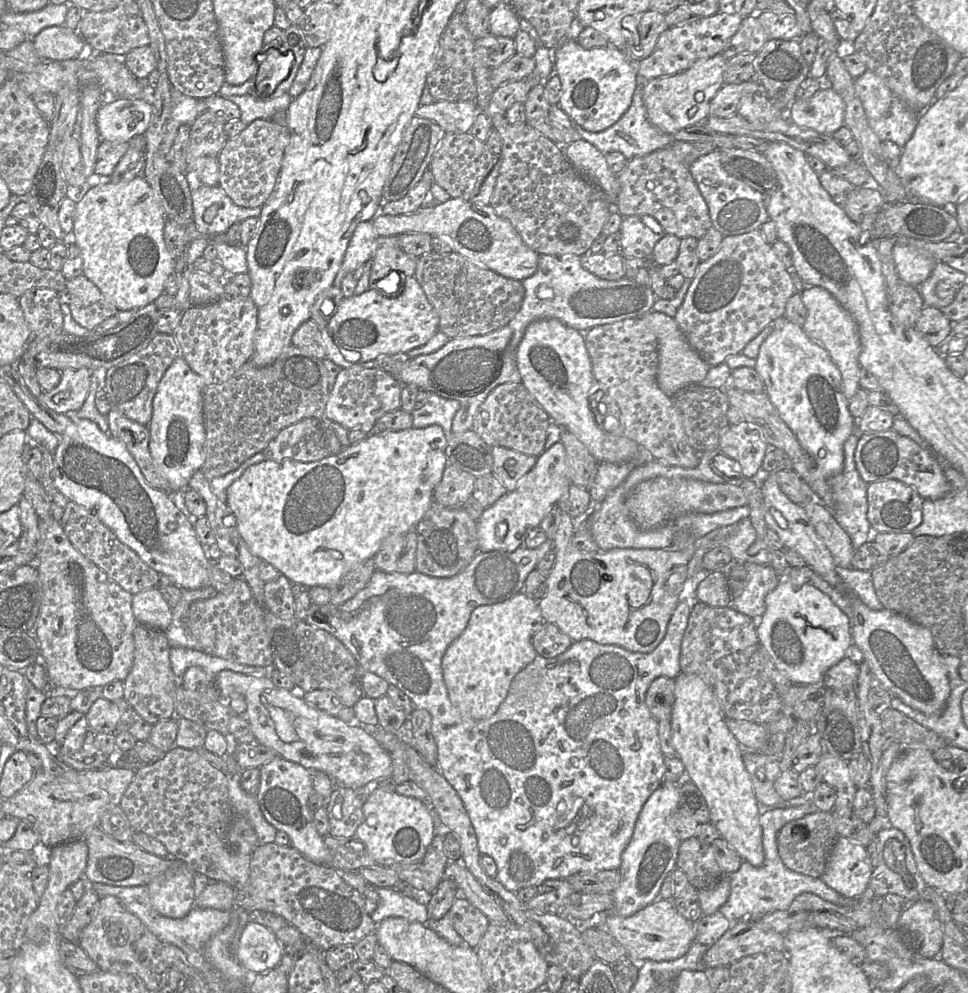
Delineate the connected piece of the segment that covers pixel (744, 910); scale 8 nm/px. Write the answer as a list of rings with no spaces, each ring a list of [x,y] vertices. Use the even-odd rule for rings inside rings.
[[[812,803],[800,806],[773,808],[760,816],[762,828],[762,844],[764,850],[764,862],[760,867],[755,867],[743,860],[740,868],[727,875],[730,880],[731,891],[729,898],[719,912],[731,923],[746,918],[764,916],[765,914],[787,910],[794,899],[802,893],[813,893],[825,901],[836,905],[849,903],[853,899],[846,899],[834,889],[826,885],[823,879],[800,874],[788,869],[782,862],[777,846],[777,834],[787,823],[800,819],[815,811]]]

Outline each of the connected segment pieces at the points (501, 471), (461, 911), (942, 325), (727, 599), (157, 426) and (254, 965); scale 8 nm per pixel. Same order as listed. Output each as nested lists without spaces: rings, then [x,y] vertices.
[[[500,446],[492,447],[492,455],[493,474],[507,491],[517,488],[520,480],[536,465],[538,457]]]
[[[460,895],[455,898],[448,914],[465,945],[476,948],[490,924],[488,918]]]
[[[931,306],[922,309],[914,328],[934,348],[952,335],[951,321],[941,310]]]
[[[722,571],[710,572],[698,585],[695,597],[697,602],[712,607],[731,605],[731,593],[726,574]]]
[[[182,355],[177,357],[161,378],[153,398],[153,412],[148,424],[150,453],[161,473],[167,479],[170,492],[185,491],[192,475],[201,470],[206,458],[206,431],[203,413],[203,378],[195,373]]]
[[[250,920],[242,929],[236,957],[249,974],[264,973],[280,964],[283,949],[270,929]]]

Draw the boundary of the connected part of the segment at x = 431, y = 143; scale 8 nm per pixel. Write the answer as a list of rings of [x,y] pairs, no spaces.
[[[414,116],[404,129],[401,142],[393,157],[389,175],[381,193],[381,206],[403,198],[422,178],[424,172],[430,167],[430,161],[445,131],[435,122]]]

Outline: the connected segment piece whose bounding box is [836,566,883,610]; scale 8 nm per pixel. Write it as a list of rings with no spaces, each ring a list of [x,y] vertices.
[[[836,566],[838,575],[842,578],[848,590],[859,598],[872,610],[881,610],[883,606],[879,601],[872,580],[872,571]]]

